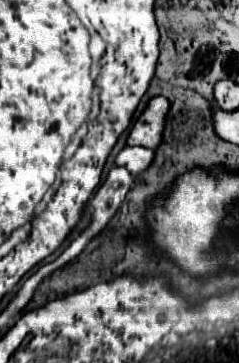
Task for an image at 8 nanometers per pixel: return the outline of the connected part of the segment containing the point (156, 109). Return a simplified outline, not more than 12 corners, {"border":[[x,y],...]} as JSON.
{"border":[[153,97],[127,145],[157,149],[169,99]]}

